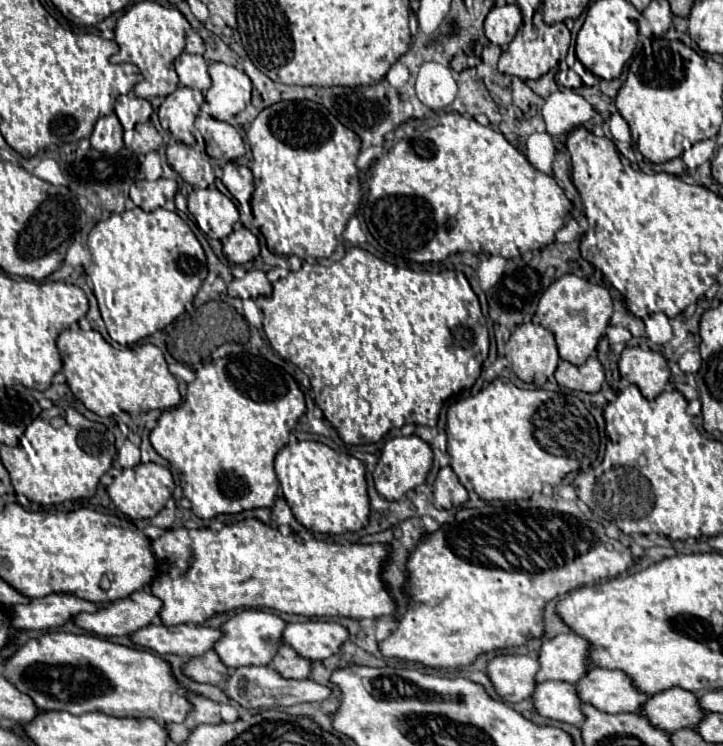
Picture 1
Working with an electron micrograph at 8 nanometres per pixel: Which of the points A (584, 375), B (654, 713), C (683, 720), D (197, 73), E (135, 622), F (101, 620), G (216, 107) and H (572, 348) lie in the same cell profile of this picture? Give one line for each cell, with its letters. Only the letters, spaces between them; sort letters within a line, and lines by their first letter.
A
B C
D
E F
G
H

